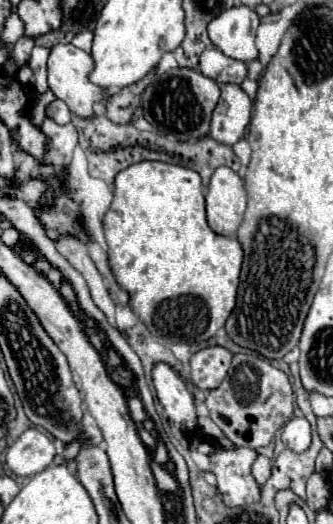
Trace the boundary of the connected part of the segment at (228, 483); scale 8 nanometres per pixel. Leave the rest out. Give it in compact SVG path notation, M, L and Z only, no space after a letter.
M222 448L210 456L216 464L214 474L218 478L218 492L222 502L230 508L246 506L260 500L260 486L250 474L250 466L256 458L256 450L252 448Z

